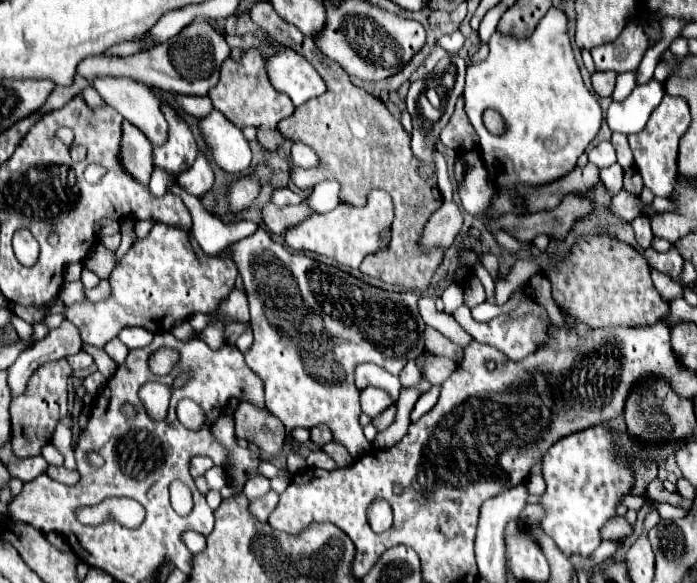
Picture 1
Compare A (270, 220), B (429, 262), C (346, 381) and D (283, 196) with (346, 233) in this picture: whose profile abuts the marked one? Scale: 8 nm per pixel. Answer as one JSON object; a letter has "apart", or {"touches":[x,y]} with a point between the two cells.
{"A":{"touches":[296,224]},"B":{"touches":[367,199]},"C":{"touches":[294,251]},"D":"apart"}

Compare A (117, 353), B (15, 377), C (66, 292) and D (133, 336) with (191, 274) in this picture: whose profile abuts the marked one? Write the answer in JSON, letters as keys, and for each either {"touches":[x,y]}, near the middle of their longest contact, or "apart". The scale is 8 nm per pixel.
{"A":{"touches":[110,340]},"B":{"touches":[75,328]},"C":{"touches":[76,301]},"D":{"touches":[138,327]}}

